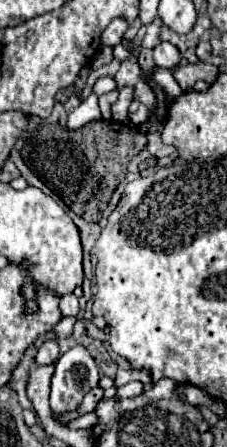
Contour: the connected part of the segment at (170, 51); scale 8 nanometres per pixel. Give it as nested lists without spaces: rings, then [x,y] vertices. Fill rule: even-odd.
[[[161,42],[159,46],[153,48],[153,62],[159,68],[177,68],[181,64],[181,54],[177,50],[177,46],[169,44],[169,42]]]

